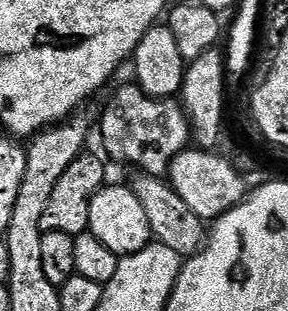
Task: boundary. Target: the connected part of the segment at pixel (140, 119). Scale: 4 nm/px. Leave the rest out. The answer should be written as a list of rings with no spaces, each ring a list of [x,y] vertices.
[[[129,83],[110,99],[109,106],[101,113],[101,141],[115,160],[134,165],[137,171],[150,177],[164,178],[174,159],[190,148],[191,126],[184,108],[176,100],[148,97],[138,85]]]

